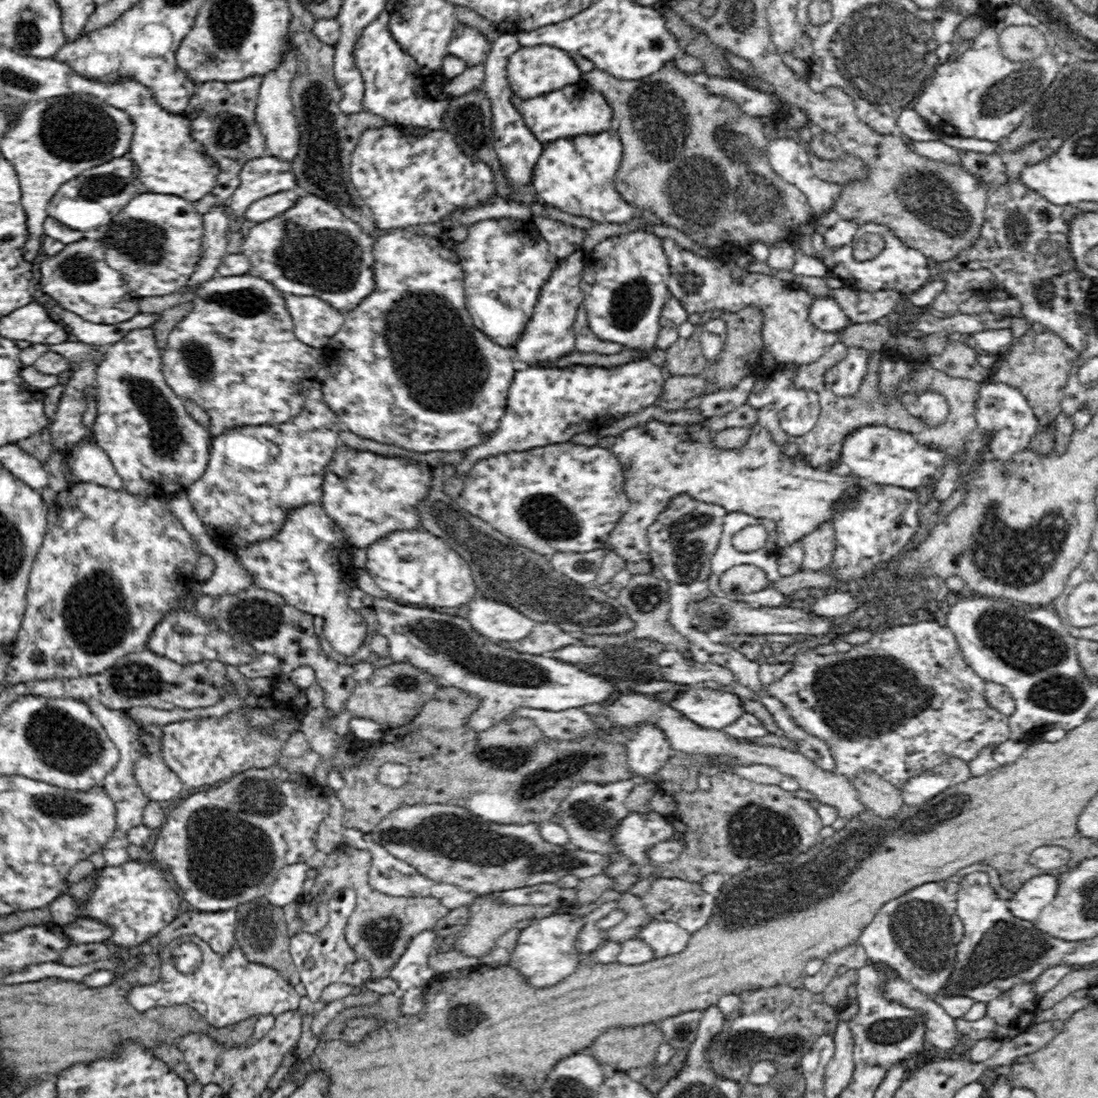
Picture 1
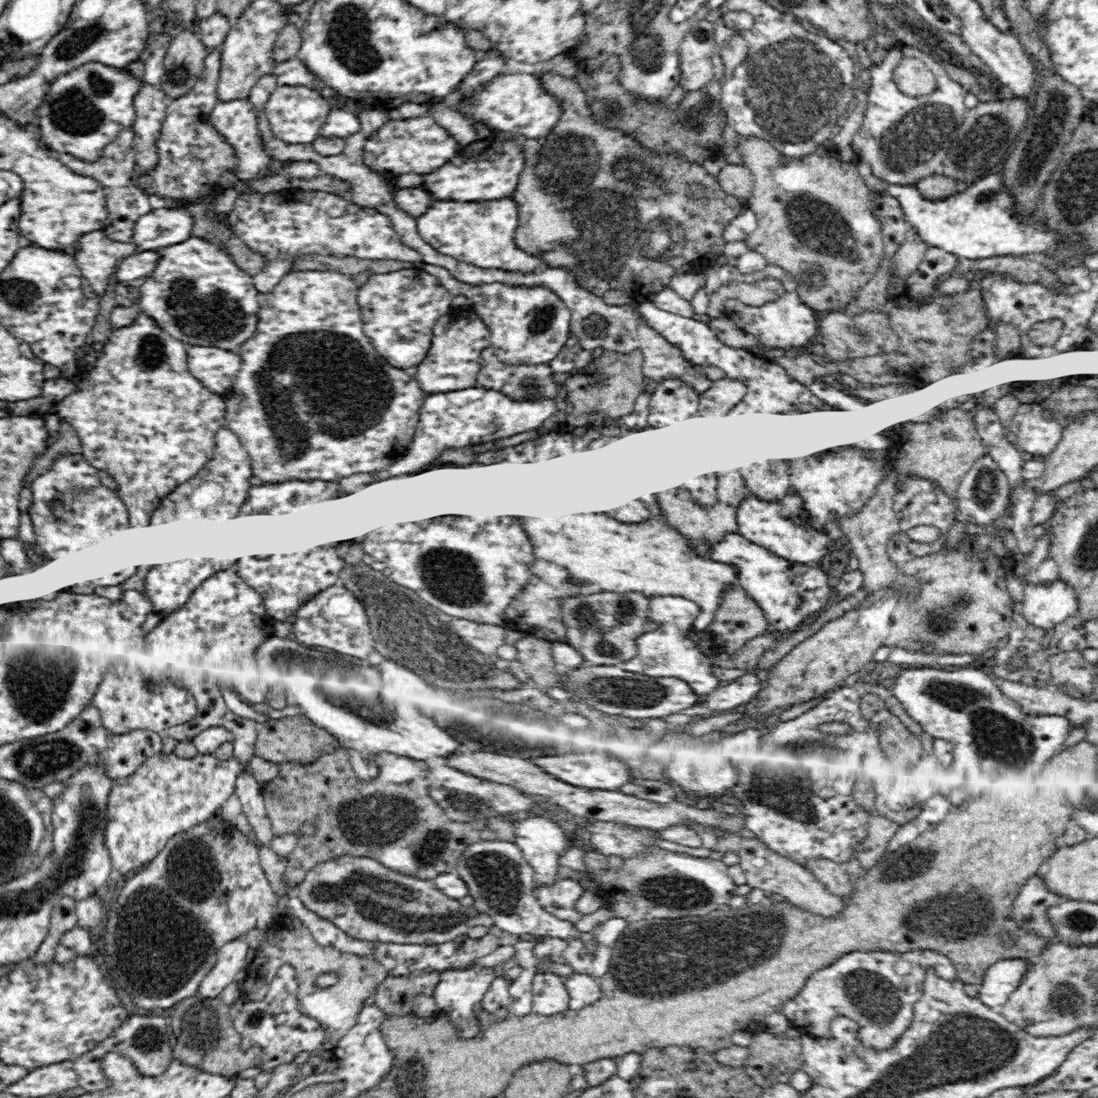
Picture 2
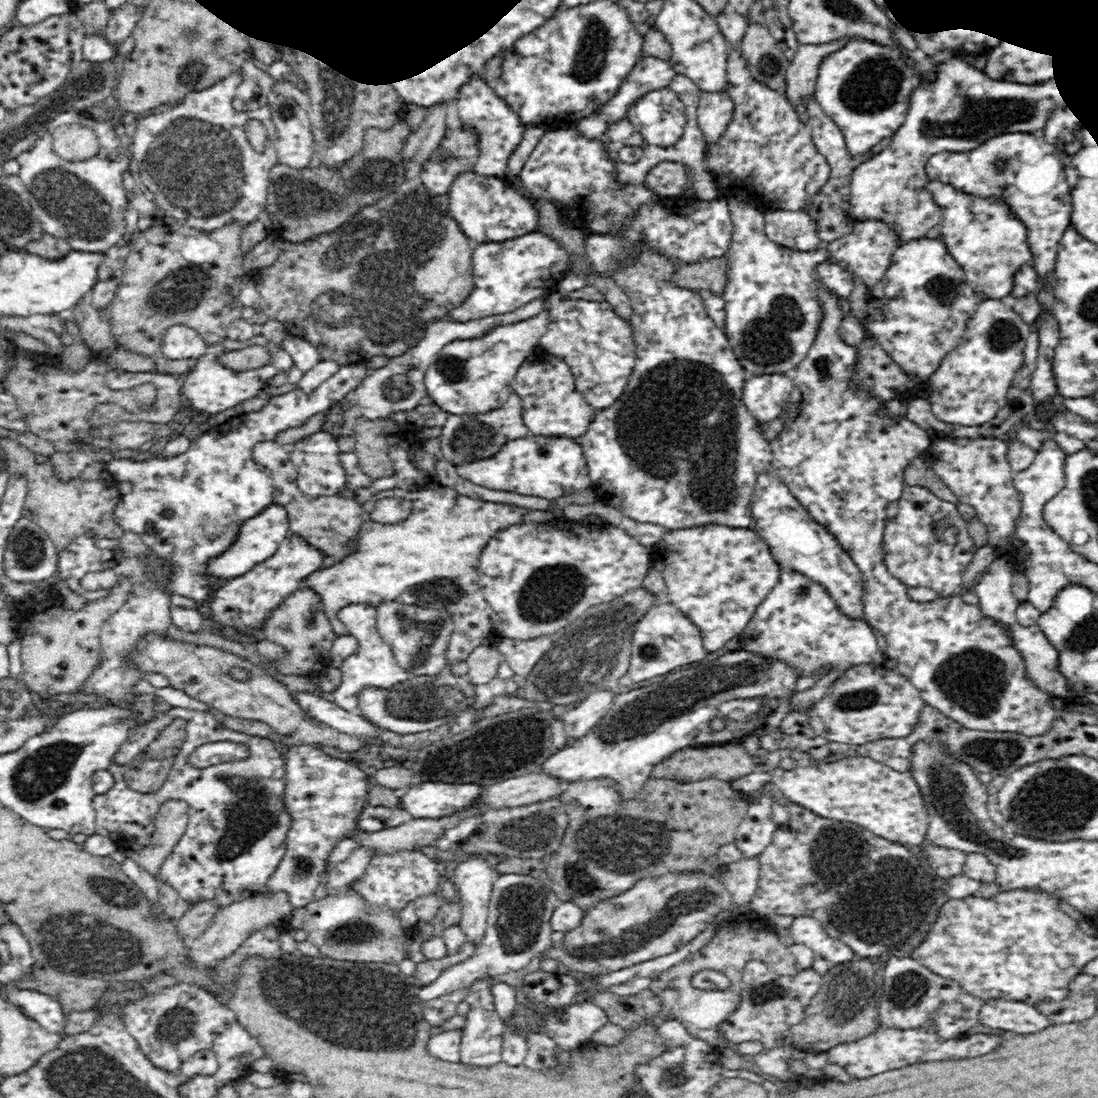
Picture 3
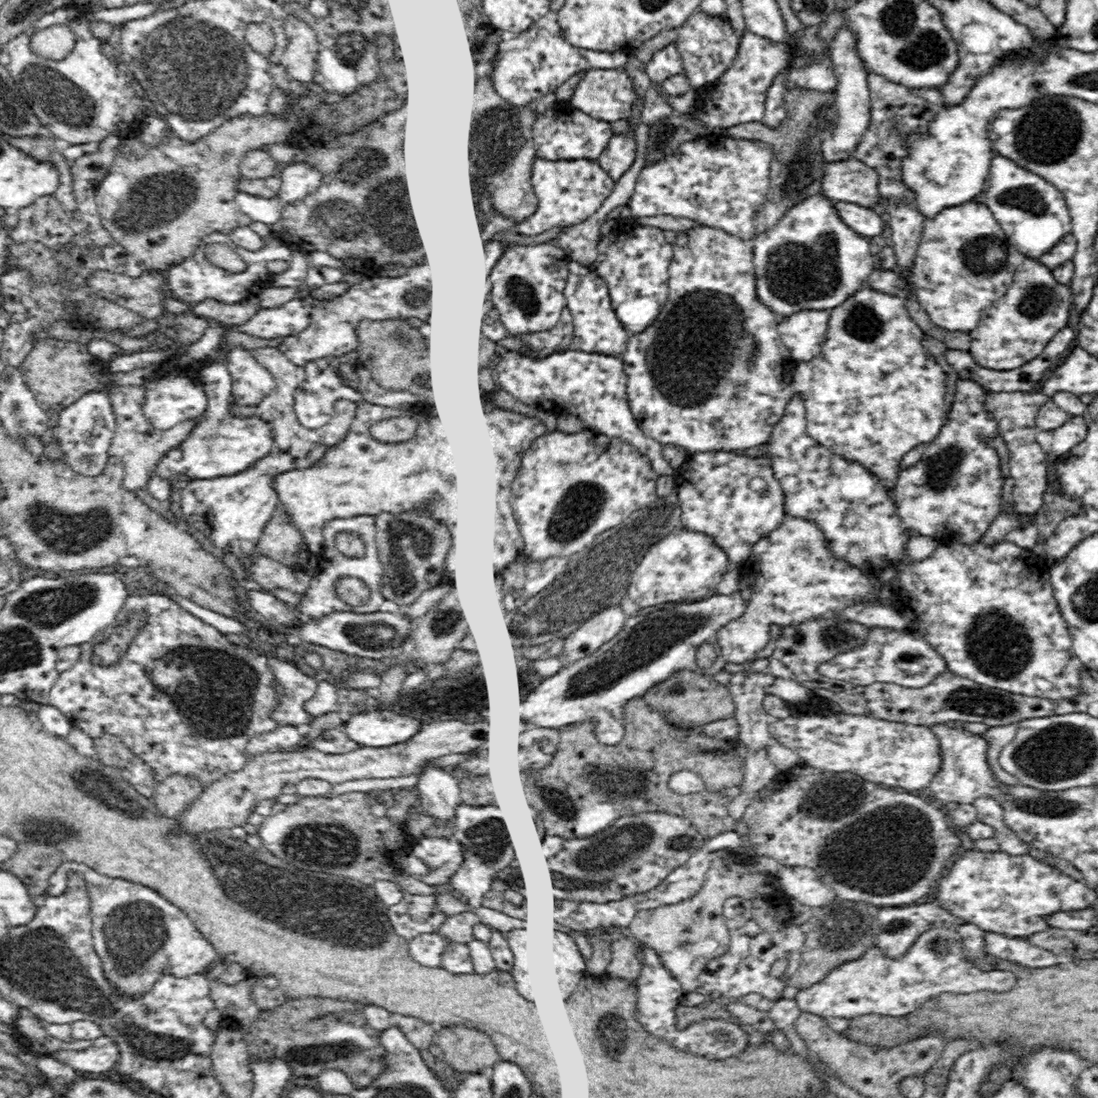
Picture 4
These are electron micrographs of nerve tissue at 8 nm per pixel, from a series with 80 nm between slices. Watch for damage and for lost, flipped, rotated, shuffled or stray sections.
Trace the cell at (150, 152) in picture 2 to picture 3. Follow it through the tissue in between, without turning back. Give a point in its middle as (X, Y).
(803, 71)

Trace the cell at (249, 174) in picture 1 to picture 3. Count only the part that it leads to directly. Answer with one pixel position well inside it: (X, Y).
(792, 230)

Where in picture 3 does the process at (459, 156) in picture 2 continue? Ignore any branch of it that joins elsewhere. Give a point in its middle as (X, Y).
(487, 209)

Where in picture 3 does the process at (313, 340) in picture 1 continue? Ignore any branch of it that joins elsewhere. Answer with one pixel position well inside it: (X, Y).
(764, 395)

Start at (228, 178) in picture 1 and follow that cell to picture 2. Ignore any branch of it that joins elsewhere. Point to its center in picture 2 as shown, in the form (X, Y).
(126, 204)

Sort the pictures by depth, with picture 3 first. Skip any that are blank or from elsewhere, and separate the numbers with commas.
3, 2, 4, 1

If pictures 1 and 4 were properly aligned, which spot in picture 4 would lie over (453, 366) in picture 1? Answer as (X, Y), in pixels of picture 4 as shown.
(678, 360)

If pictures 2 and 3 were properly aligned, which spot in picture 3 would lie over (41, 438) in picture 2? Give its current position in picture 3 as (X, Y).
(949, 464)

